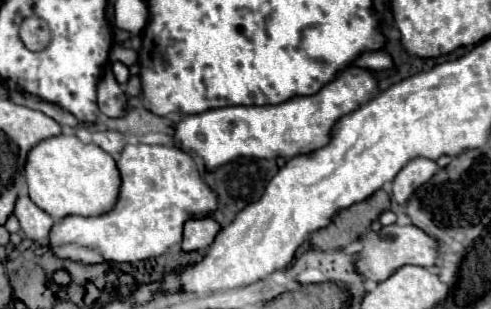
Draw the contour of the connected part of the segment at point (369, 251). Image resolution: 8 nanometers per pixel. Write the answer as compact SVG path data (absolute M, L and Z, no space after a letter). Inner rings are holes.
M386 225L380 231L366 231L360 239L358 239L364 247L362 251L356 255L354 267L356 273L362 275L366 281L374 281L380 283L384 279L388 279L398 267L402 265L422 265L422 267L432 267L438 259L438 249L436 249L436 241L432 237L428 237L422 229L414 227L414 225Z

